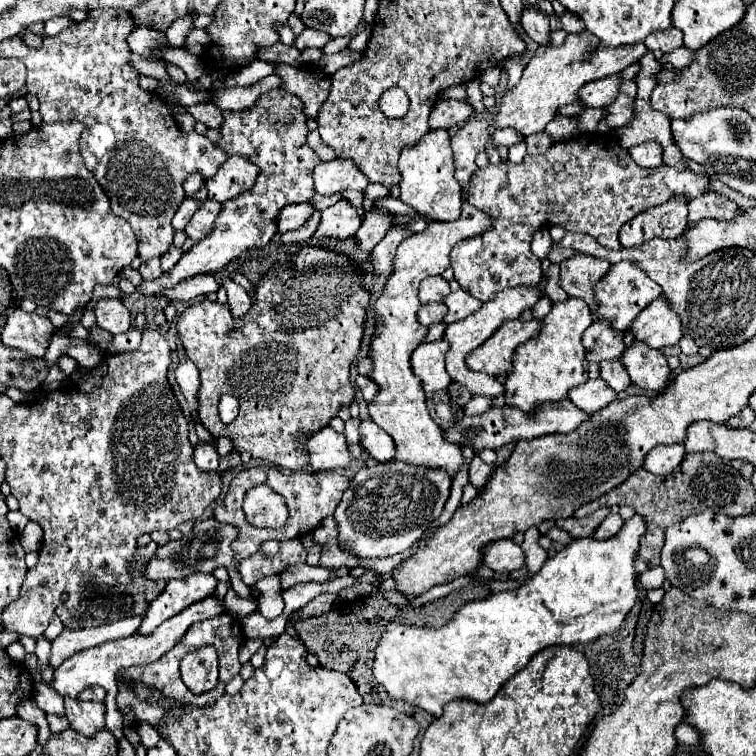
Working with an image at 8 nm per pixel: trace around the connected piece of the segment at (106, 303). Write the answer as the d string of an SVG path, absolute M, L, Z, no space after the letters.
M118 298L100 300L94 306L94 312L96 312L98 326L102 330L108 330L110 334L122 334L132 328L132 316Z

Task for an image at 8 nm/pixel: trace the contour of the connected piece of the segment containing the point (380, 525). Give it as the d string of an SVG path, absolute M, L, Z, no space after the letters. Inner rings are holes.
M398 460L362 468L350 480L350 488L344 492L342 502L334 512L334 518L338 522L338 544L346 544L350 550L356 552L358 558L382 558L412 548L422 538L430 522L436 520L444 510L444 504L450 496L450 486L452 478L450 474L446 474L444 468L424 468Z

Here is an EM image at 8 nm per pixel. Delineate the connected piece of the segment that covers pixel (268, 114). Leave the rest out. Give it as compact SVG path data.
M280 88L260 94L252 108L224 112L224 126L220 128L222 136L216 142L216 146L224 150L228 156L242 156L254 162L260 168L258 178L250 190L222 204L222 210L216 216L212 232L204 240L188 248L170 274L162 274L152 282L142 282L138 292L154 296L162 290L174 288L178 282L192 278L196 274L220 272L248 250L264 248L272 240L272 236L278 232L276 218L284 206L312 200L312 172L320 158L316 158L316 152L306 142L306 120L308 116L304 114L304 110L300 110L300 98L284 94L284 90Z

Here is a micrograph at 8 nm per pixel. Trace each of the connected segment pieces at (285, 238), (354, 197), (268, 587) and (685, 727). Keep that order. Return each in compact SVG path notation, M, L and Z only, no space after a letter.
M314 212L312 220L304 228L298 228L298 230L292 230L292 232L284 232L280 236L280 242L282 244L304 244L304 242L308 242L312 232L314 232L314 228L318 226L318 222L320 222L320 212Z
M344 190L339 193L357 209L358 214L364 219L366 211L363 208L363 193L355 190Z
M278 576L262 578L254 584L254 588L262 592L262 596L258 598L258 612L268 620L280 616L282 610L284 610L284 600L282 600L282 590L280 590Z
M682 722L678 728L676 728L676 738L678 738L678 744L690 744L690 746L696 746L700 744L700 732L690 726L688 722Z

